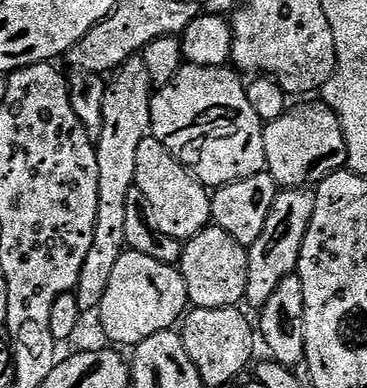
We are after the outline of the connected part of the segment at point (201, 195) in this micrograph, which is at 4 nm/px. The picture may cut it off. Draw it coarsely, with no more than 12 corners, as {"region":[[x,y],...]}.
{"region":[[158,139],[138,143],[135,188],[160,237],[212,219],[209,190]]}

